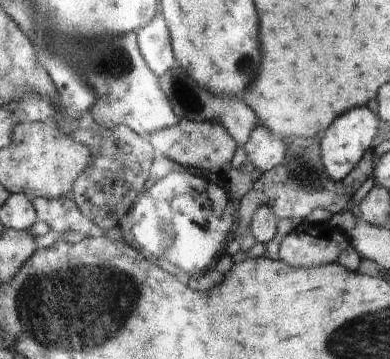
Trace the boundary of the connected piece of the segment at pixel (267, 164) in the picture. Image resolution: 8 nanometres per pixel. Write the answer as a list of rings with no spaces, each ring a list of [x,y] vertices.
[[[262,123],[251,131],[243,146],[249,162],[264,172],[279,168],[288,153],[287,145]]]

